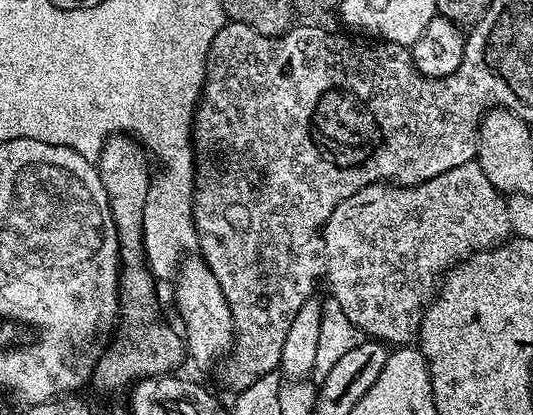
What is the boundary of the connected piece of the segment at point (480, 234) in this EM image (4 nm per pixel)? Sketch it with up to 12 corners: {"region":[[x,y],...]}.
{"region":[[477,160],[369,185],[322,228],[329,296],[406,347],[511,233]]}

